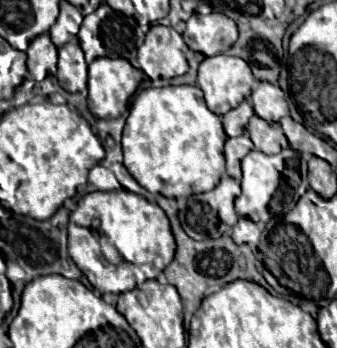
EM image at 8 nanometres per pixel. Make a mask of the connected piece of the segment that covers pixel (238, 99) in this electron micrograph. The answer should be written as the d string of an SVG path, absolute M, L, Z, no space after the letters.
M219 54L199 64L197 86L205 92L209 110L219 116L239 106L251 94L253 80L249 64L237 56Z

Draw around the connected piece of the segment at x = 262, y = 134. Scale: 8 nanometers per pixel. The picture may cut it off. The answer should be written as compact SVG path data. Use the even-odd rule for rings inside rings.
M253 116L249 120L247 132L249 132L255 148L265 154L279 154L282 149L290 146L279 123L265 122L259 116Z

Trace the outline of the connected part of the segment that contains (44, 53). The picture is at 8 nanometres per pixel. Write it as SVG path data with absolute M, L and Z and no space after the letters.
M49 34L31 40L26 51L29 78L43 80L45 76L55 75L58 63L58 48L51 42Z

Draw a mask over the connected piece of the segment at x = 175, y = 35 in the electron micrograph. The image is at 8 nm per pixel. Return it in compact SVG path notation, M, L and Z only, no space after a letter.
M160 24L152 25L145 36L145 42L139 46L139 68L151 78L153 86L165 86L171 78L183 76L189 70L187 58L185 58L185 48L187 46L183 37L174 28Z

